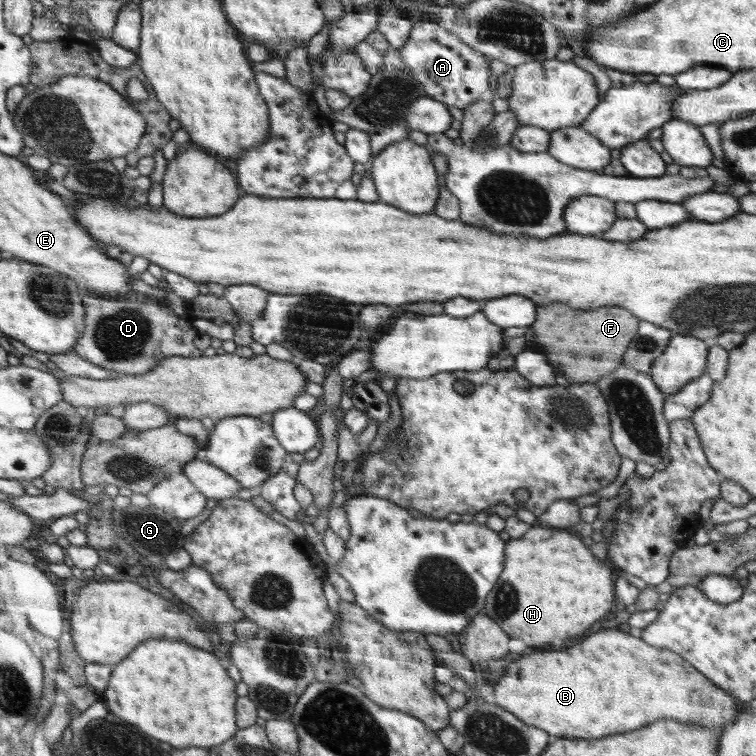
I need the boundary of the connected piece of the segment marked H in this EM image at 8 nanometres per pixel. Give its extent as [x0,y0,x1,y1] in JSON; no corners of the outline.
[482,523,614,646]

